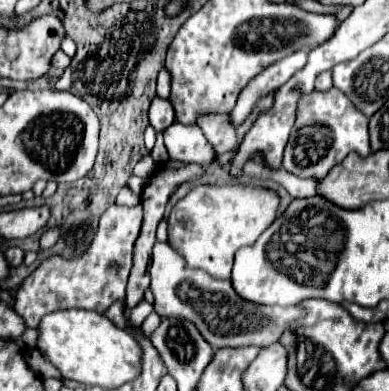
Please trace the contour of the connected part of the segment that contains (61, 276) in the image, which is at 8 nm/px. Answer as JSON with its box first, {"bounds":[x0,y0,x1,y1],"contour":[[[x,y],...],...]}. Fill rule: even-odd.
{"bounds":[16,206,144,328],"contour":[[[110,206],[106,208],[106,212],[100,216],[98,222],[98,230],[92,238],[92,246],[88,246],[88,250],[76,258],[46,258],[40,262],[40,266],[28,276],[24,278],[24,282],[18,286],[16,290],[16,312],[26,320],[28,328],[36,328],[40,324],[40,318],[44,318],[44,314],[52,314],[56,310],[68,310],[68,308],[84,308],[84,310],[94,310],[104,314],[108,310],[108,306],[114,300],[124,300],[126,296],[126,280],[132,268],[132,258],[134,258],[134,244],[136,238],[140,236],[140,226],[142,226],[144,214],[142,214],[142,206],[134,206],[134,208],[126,208],[126,206]],[[110,264],[116,264],[116,268],[110,268]]]}

